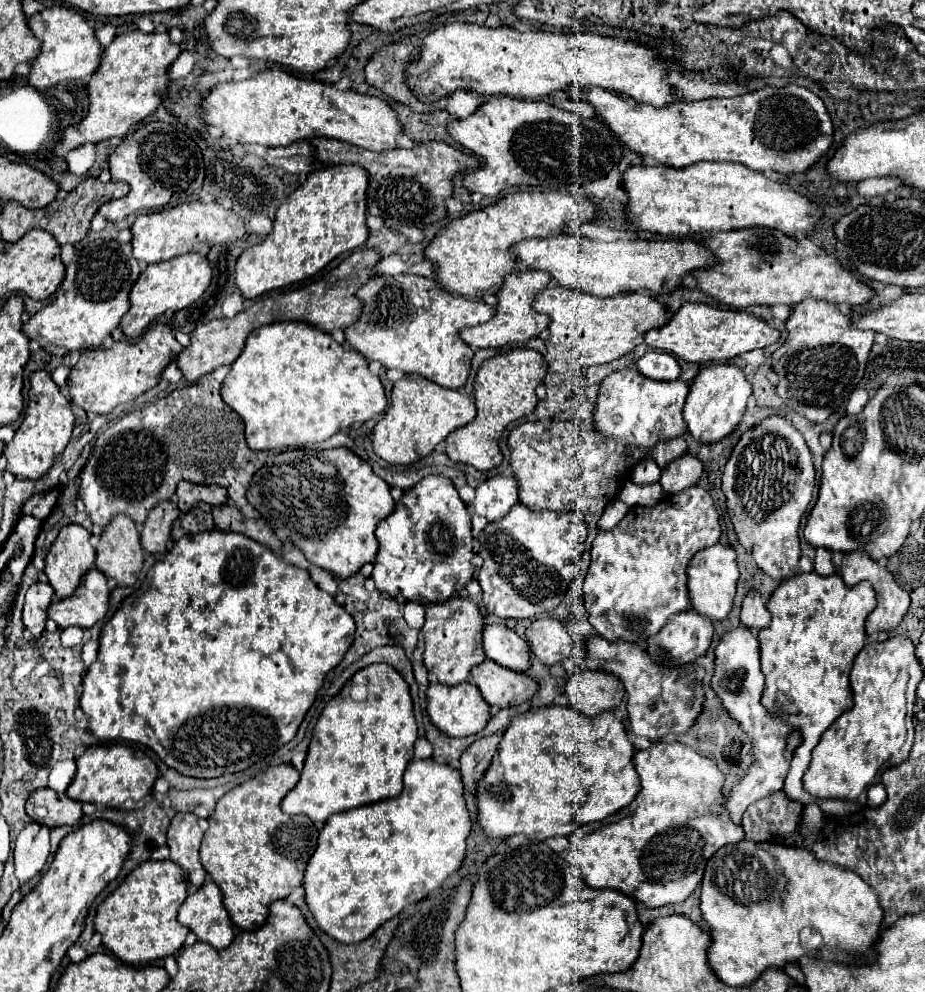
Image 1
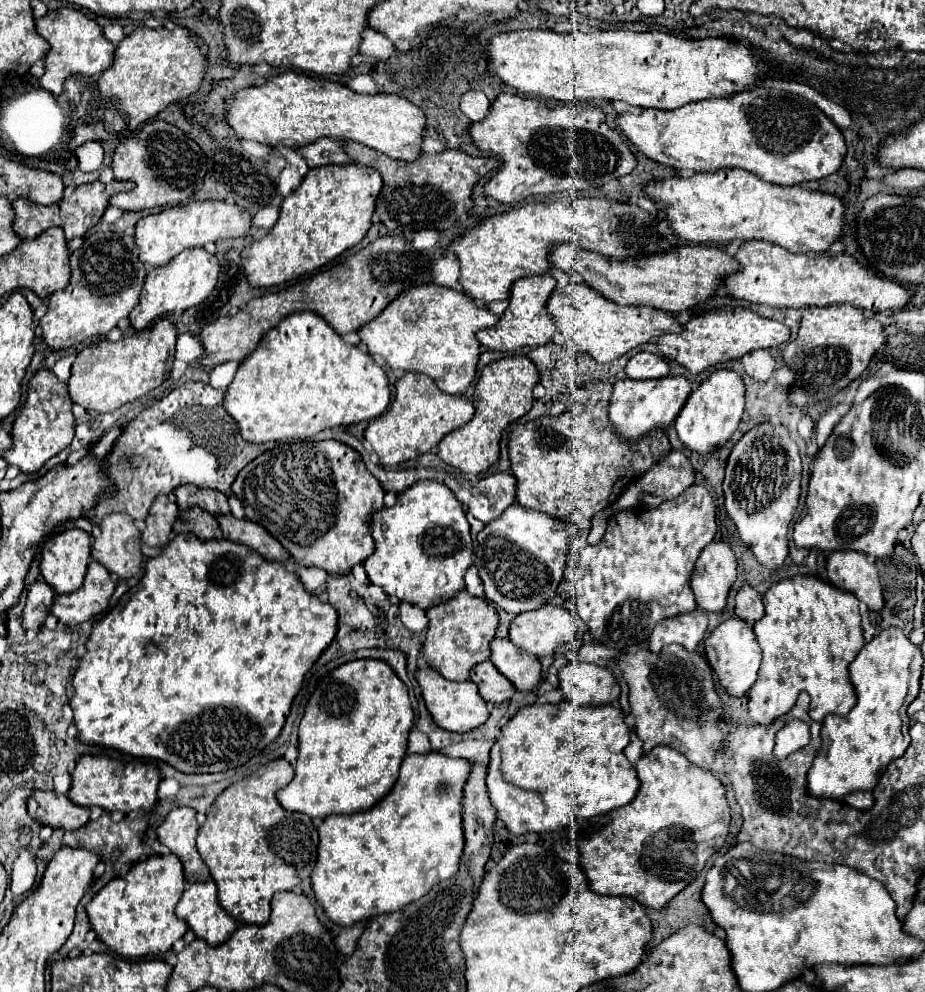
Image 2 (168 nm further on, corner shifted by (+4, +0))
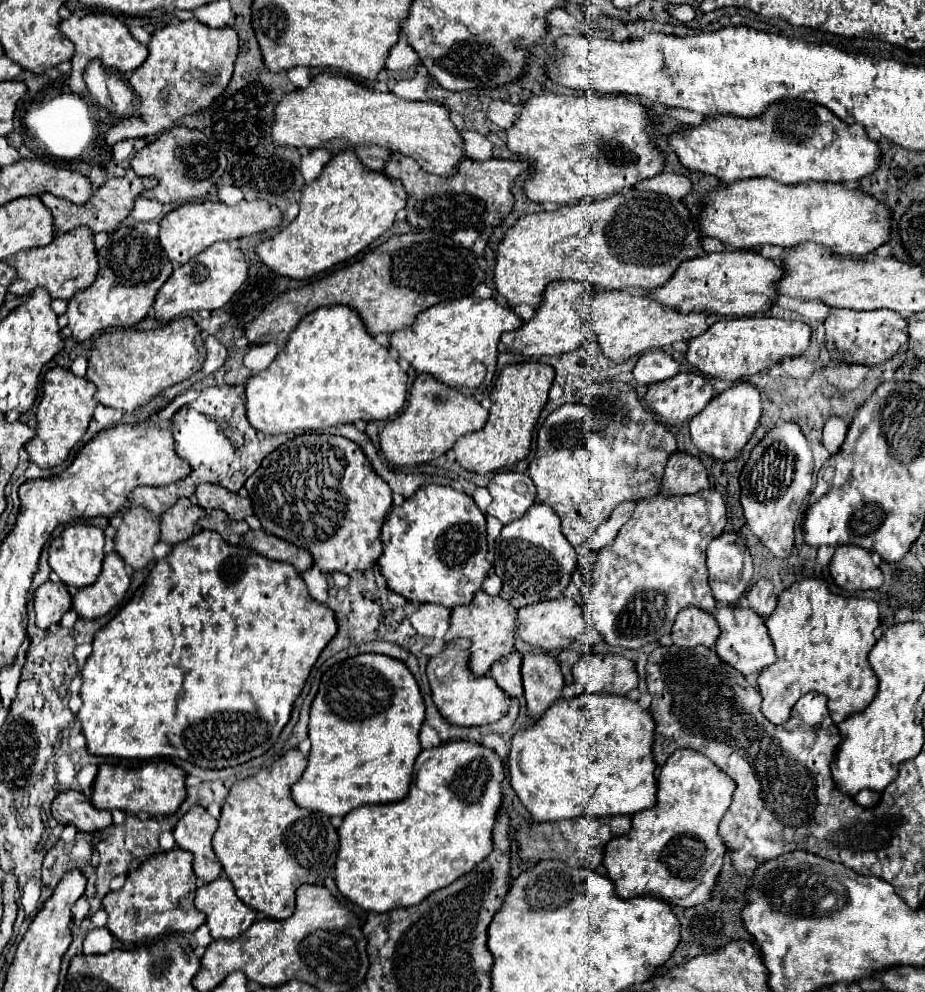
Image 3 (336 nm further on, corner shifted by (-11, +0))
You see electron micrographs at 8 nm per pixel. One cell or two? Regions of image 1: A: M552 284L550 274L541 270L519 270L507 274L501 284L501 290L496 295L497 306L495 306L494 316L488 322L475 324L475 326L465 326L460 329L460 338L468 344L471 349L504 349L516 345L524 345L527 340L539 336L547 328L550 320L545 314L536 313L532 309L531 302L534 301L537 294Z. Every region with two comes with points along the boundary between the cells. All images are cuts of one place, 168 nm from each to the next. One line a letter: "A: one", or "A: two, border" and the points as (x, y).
A: one

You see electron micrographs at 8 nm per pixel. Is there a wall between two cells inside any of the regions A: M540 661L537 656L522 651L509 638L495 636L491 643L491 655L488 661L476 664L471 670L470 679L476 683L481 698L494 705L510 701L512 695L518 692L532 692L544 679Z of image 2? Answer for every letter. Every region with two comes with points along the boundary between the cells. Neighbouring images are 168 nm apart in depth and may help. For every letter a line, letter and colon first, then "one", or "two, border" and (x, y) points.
A: two, border (490, 659), (491, 663), (517, 690)

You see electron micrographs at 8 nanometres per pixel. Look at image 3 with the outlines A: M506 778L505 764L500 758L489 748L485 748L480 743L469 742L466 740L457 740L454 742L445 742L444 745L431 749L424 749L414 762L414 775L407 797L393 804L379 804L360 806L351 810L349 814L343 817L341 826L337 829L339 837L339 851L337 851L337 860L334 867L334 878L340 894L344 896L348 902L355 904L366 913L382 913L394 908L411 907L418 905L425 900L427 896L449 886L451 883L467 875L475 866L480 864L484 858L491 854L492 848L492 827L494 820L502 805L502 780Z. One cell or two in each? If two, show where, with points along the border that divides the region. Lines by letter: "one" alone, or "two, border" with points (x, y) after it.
A: one

